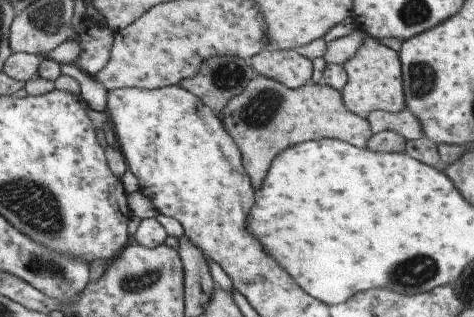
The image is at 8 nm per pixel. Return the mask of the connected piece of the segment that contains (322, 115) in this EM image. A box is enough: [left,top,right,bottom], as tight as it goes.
[221,75,371,191]

